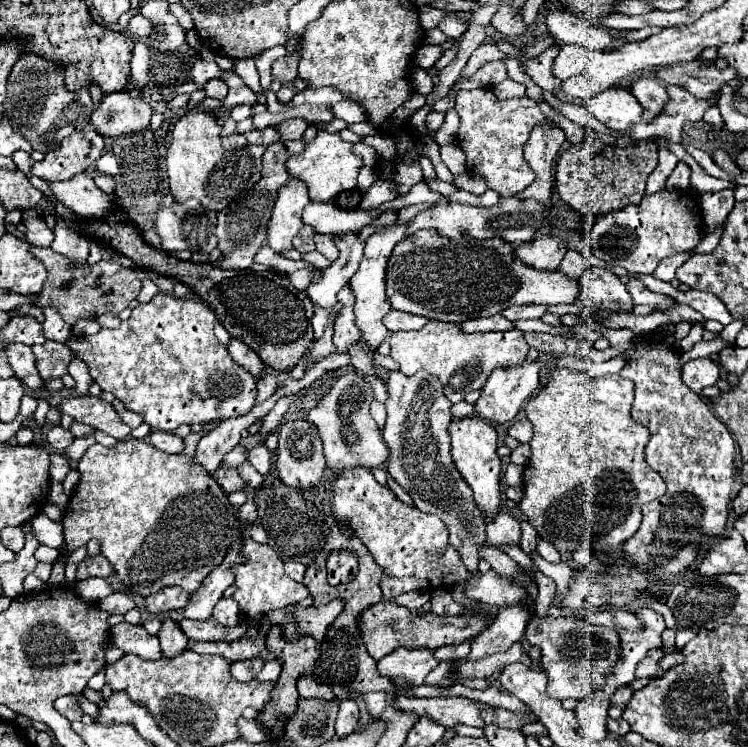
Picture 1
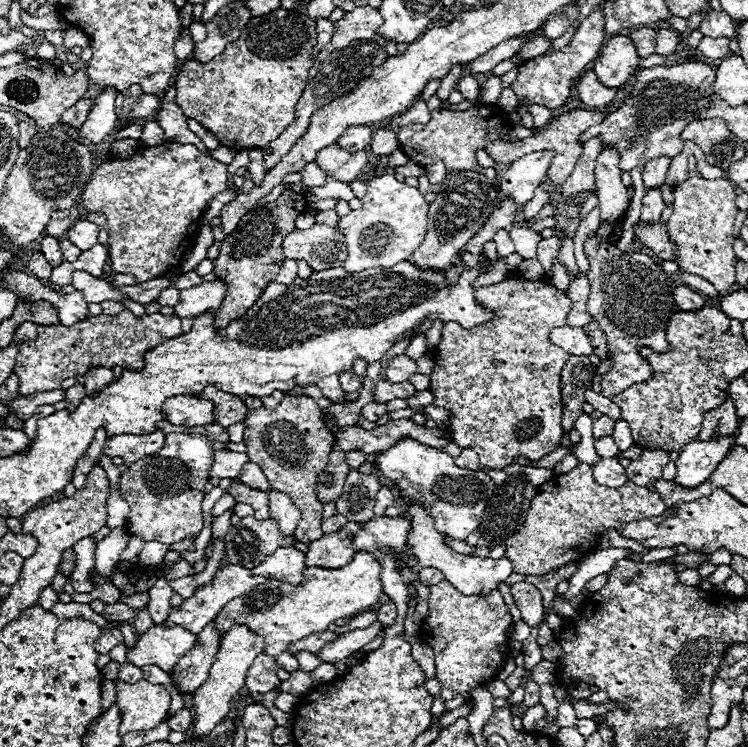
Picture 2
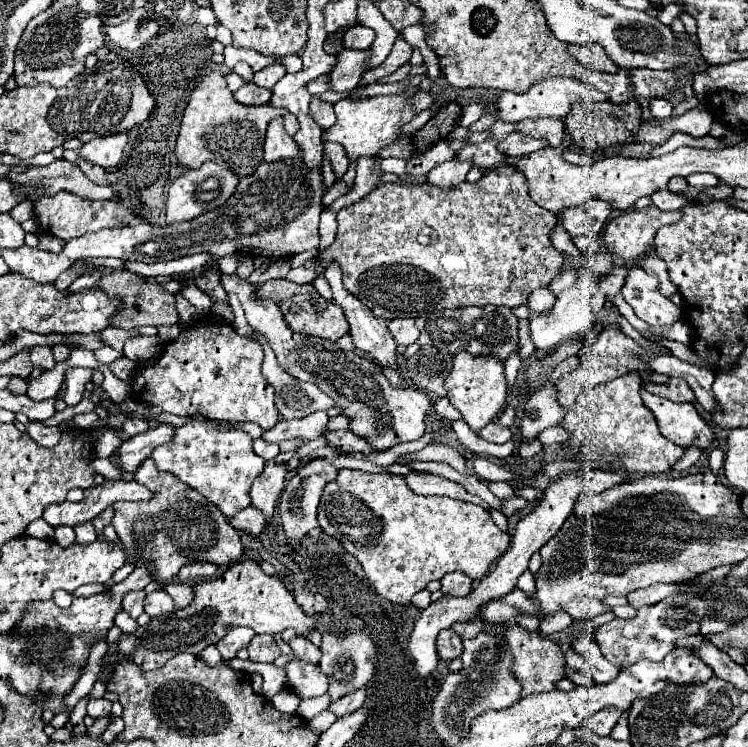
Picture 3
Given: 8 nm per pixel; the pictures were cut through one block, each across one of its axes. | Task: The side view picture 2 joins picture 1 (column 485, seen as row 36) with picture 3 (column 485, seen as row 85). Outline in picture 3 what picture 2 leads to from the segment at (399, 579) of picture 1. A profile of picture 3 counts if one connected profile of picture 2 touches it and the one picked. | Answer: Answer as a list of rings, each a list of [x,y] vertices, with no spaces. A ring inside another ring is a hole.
[[[340,470],[336,480],[324,488],[318,508],[318,522],[326,534],[338,538],[342,546],[356,556],[376,592],[400,606],[408,606],[416,592],[424,590],[432,580],[442,580],[442,576],[448,572],[458,570],[472,576],[474,582],[482,580],[492,562],[498,560],[510,546],[510,536],[498,530],[482,506],[448,496],[420,496],[408,488],[404,476],[388,472]]]

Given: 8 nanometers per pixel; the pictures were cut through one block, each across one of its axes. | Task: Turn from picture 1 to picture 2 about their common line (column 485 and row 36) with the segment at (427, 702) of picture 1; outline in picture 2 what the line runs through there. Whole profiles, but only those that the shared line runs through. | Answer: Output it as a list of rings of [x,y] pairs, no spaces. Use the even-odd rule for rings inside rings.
[[[704,36],[696,48],[698,48],[706,58],[716,60],[716,58],[726,58],[726,56],[730,54],[728,42],[730,42],[728,38],[710,38],[710,36]]]

